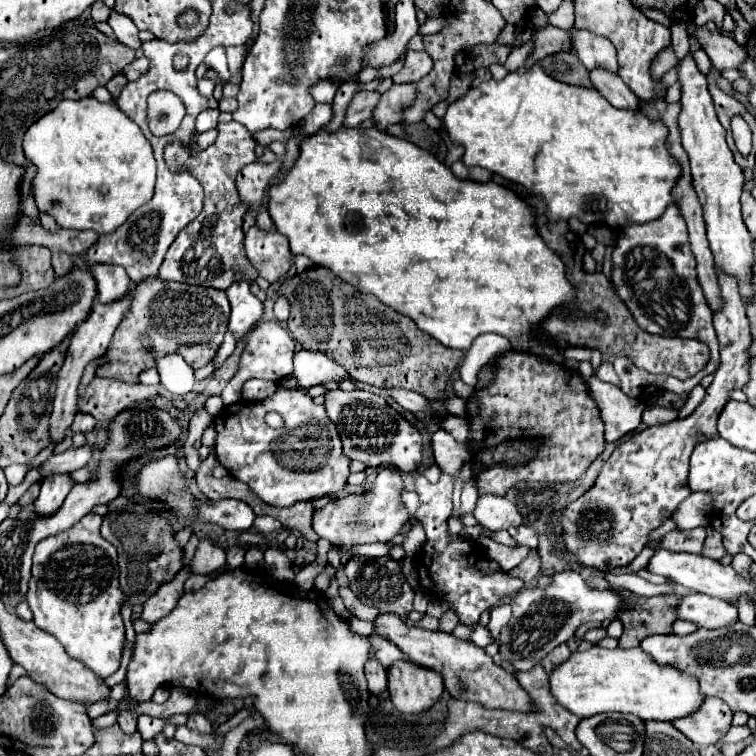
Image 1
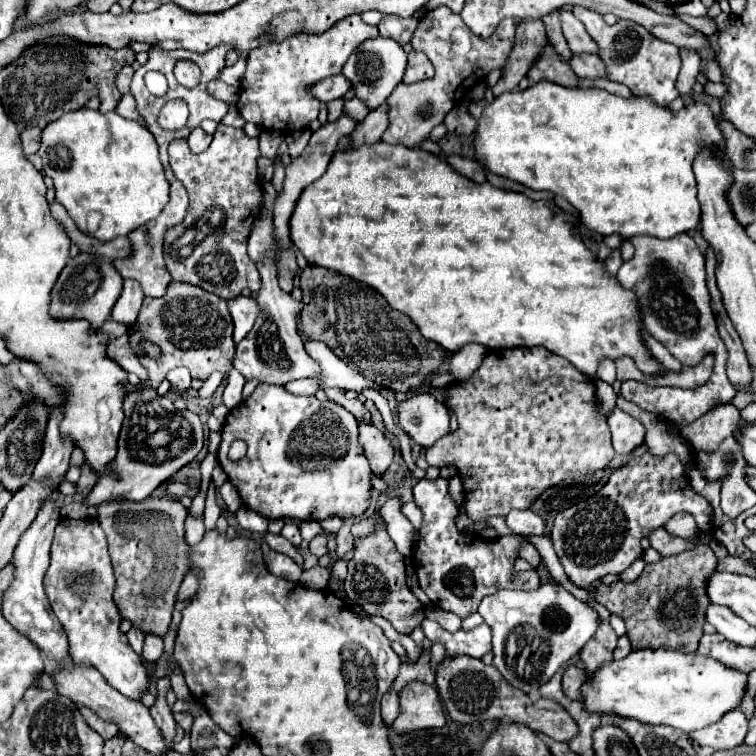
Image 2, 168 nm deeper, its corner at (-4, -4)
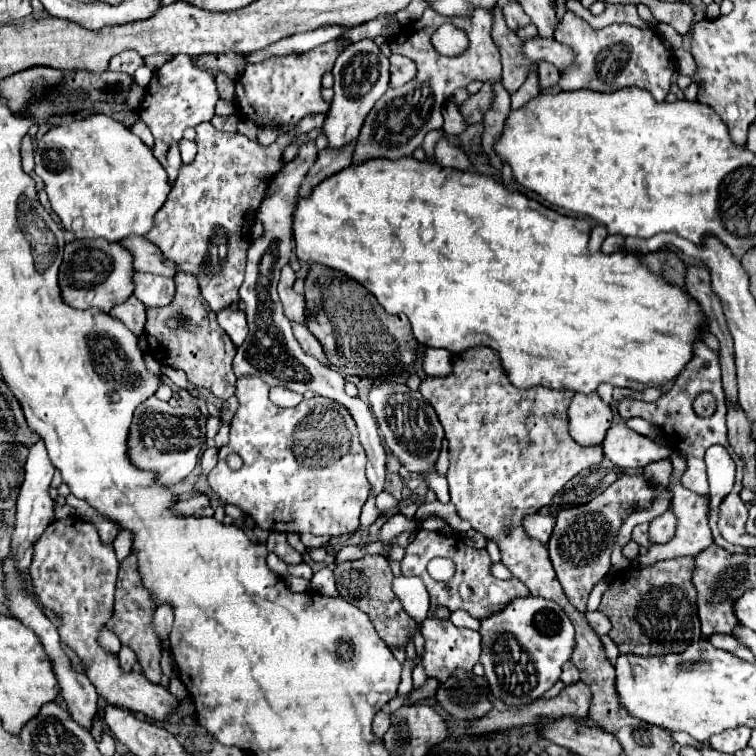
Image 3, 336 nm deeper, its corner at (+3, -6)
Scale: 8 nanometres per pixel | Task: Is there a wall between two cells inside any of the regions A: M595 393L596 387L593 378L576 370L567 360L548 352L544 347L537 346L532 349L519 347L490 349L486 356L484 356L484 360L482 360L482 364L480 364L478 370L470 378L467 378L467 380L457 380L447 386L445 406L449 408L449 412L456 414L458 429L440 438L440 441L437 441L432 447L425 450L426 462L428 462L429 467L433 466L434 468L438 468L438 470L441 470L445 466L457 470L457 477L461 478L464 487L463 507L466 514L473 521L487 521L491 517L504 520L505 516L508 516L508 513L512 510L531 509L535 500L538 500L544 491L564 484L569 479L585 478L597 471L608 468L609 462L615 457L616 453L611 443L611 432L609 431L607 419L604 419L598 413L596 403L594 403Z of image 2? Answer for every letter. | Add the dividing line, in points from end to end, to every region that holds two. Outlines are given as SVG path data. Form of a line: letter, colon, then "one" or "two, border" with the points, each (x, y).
A: one

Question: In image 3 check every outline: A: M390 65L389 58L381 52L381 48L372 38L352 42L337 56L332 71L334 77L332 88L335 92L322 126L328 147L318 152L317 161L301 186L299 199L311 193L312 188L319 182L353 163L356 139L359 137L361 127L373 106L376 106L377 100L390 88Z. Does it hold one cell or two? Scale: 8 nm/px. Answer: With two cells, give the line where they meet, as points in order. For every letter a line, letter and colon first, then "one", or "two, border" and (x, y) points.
A: two, border (355, 140), (352, 139), (341, 147), (328, 147)

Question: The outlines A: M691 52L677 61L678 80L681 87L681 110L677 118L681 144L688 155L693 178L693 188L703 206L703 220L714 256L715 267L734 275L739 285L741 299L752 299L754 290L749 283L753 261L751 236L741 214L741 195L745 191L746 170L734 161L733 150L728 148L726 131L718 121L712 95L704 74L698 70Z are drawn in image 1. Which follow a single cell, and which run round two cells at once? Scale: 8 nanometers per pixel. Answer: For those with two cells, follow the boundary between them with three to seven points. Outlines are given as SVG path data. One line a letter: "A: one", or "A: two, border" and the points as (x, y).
A: one

